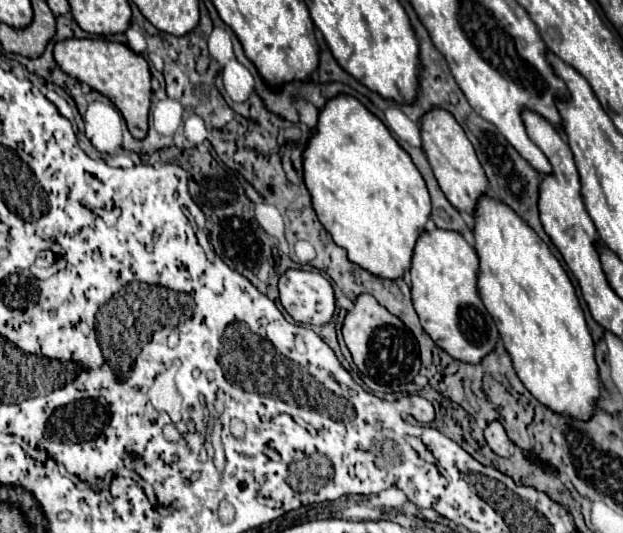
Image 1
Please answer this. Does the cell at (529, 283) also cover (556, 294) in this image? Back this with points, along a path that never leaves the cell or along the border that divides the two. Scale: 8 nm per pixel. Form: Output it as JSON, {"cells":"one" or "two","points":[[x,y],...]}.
{"cells":"one","points":[[545,295]]}

